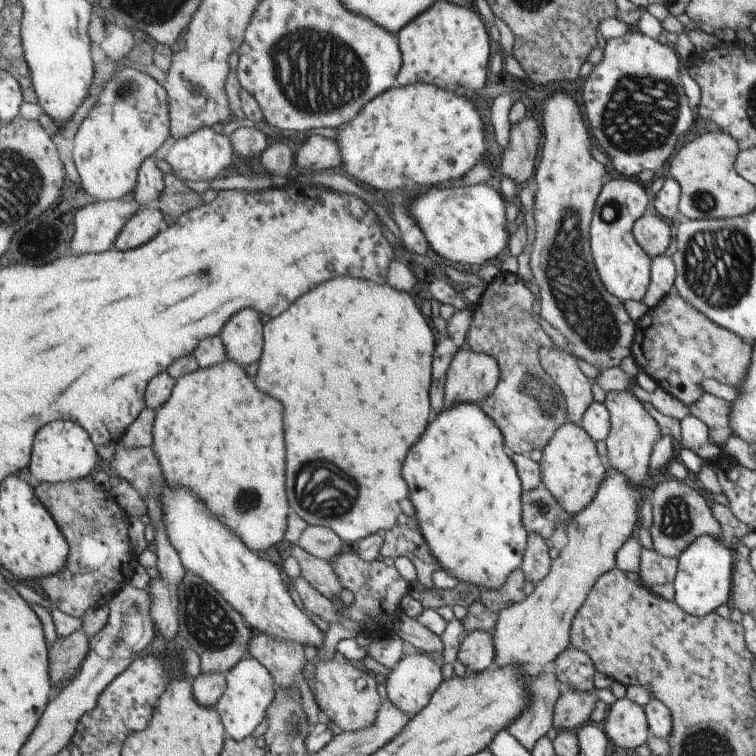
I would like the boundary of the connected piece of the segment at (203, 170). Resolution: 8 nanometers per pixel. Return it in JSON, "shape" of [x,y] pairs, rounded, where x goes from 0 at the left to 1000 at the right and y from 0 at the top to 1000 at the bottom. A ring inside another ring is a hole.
{"shape":[[[269,168],[250,181],[234,185],[233,190],[225,196],[220,213],[228,220],[230,233],[251,239],[280,239],[312,214],[312,206],[306,180],[287,177],[278,168]]]}

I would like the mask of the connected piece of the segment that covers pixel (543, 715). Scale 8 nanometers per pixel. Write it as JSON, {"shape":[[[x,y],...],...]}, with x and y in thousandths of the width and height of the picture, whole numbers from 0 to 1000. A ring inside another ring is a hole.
{"shape":[[[735,892],[702,897],[700,910],[704,915],[701,937],[671,966],[697,993],[704,995],[710,981],[734,963],[733,943],[742,915]]]}

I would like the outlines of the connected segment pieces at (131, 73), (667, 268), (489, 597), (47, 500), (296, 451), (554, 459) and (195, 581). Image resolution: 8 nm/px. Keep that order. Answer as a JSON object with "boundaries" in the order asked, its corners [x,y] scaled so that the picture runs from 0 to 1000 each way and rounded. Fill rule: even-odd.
{"boundaries":[[[[163,87],[155,99],[136,114],[128,139],[107,164],[95,198],[95,210],[106,233],[107,249],[130,266],[161,263],[179,251],[192,212],[218,190],[224,177],[228,179],[222,119],[205,103],[189,98],[187,93]]],[[[889,333],[864,341],[862,374],[851,398],[860,407],[866,407],[894,378],[894,368],[896,352],[890,347]]],[[[690,750],[681,754],[671,767],[671,771],[660,779],[634,778],[635,794],[655,811],[661,811],[669,803],[684,796],[690,796],[697,788],[692,783],[696,763]]],[[[122,630],[89,639],[52,639],[46,648],[50,659],[58,664],[79,696],[81,705],[93,724],[90,749],[85,755],[49,765],[52,783],[56,778],[70,803],[97,816],[108,817],[120,804],[143,802],[146,795],[171,774],[171,765],[176,762],[179,750],[184,746],[184,735],[171,720],[171,680],[156,667],[151,652],[128,640]]],[[[448,365],[448,368],[443,368],[443,370],[435,370],[435,376],[425,376],[425,381],[417,381],[414,386],[409,386],[409,392],[398,392],[398,397],[393,397],[393,402],[385,402],[385,407],[380,410],[380,413],[374,413],[369,421],[361,419],[361,423],[356,423],[352,429],[349,429],[349,470],[345,474],[341,492],[339,499],[336,500],[339,505],[339,511],[345,516],[351,516],[352,521],[357,524],[365,525],[366,529],[374,529],[374,534],[377,534],[377,579],[380,579],[380,593],[382,593],[382,608],[380,608],[380,635],[378,635],[378,651],[381,652],[384,673],[388,672],[403,690],[409,694],[426,694],[430,697],[437,697],[439,701],[443,701],[451,713],[458,718],[472,718],[478,712],[485,712],[485,709],[492,709],[497,705],[507,705],[509,702],[519,701],[525,690],[529,688],[530,679],[530,664],[542,655],[542,647],[540,643],[540,638],[536,636],[534,624],[534,612],[538,607],[538,601],[541,601],[541,595],[544,595],[544,590],[552,585],[552,579],[565,569],[565,563],[567,563],[570,556],[570,532],[569,529],[569,517],[571,513],[571,493],[570,493],[570,479],[574,476],[574,464],[575,464],[575,442],[573,442],[573,434],[567,431],[567,426],[565,426],[565,421],[557,415],[557,410],[554,410],[554,405],[552,405],[552,399],[546,397],[546,392],[540,389],[538,386],[528,386],[528,384],[522,384],[522,381],[517,381],[515,376],[501,377],[491,370],[472,370],[472,368],[464,368],[464,365]],[[403,614],[409,614],[406,619],[417,619],[417,624],[411,627],[411,632],[409,632],[409,638],[406,638],[406,646],[403,646],[403,651],[393,651],[393,630],[398,630],[396,627],[396,622],[403,616]]],[[[754,558],[731,577],[725,593],[717,595],[714,622],[718,639],[729,648],[747,679],[769,679],[778,672],[804,627],[802,607],[792,603],[790,585],[769,562]]],[[[249,754],[237,772],[235,791],[238,798],[235,839],[250,849],[253,858],[263,868],[266,889],[299,892],[329,868],[331,848],[339,836],[290,780],[275,772],[266,762]]]]}

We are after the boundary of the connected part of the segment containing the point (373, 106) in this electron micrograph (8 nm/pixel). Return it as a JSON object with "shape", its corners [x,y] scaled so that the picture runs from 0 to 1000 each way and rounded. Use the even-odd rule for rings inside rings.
{"shape":[[[541,111],[541,114],[533,114],[533,116],[521,115],[515,120],[511,120],[507,126],[503,126],[499,131],[495,131],[492,136],[488,136],[481,147],[472,153],[471,159],[467,159],[462,164],[451,167],[447,172],[446,181],[443,183],[452,197],[455,205],[455,220],[458,228],[464,231],[468,238],[495,247],[496,250],[507,250],[516,254],[522,254],[528,250],[538,249],[565,249],[575,245],[591,243],[594,239],[607,239],[615,233],[620,231],[620,228],[626,226],[628,220],[634,218],[634,214],[640,214],[642,204],[647,198],[647,190],[644,190],[644,177],[642,177],[642,159],[639,159],[639,151],[634,146],[634,140],[628,138],[628,132],[623,130],[615,130],[615,127],[607,127],[597,119],[586,119],[581,114],[573,111]]]}

